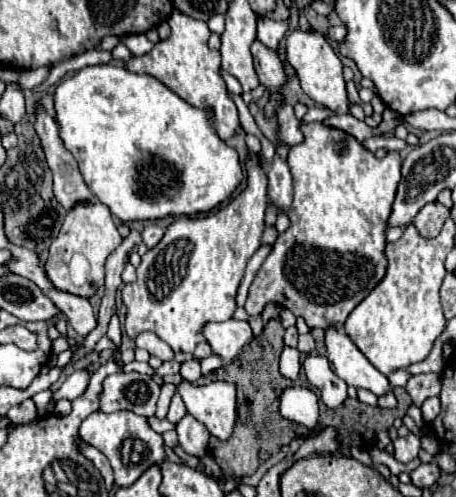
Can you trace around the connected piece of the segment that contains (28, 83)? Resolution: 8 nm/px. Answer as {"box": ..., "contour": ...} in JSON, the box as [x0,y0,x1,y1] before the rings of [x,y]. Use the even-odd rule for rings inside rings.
{"box":[17,67,49,91],"contour":[[[39,67],[39,69],[33,69],[33,71],[23,71],[23,73],[19,73],[17,87],[19,87],[21,91],[33,89],[33,87],[41,85],[47,75],[49,75],[49,67]]]}

